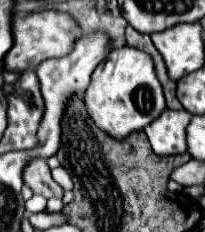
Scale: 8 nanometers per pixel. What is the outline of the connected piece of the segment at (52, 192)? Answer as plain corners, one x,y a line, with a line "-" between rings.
36,158
26,166
24,182
32,188
34,194
40,194
44,198
62,198
64,194
64,190
54,182
48,164
42,158

